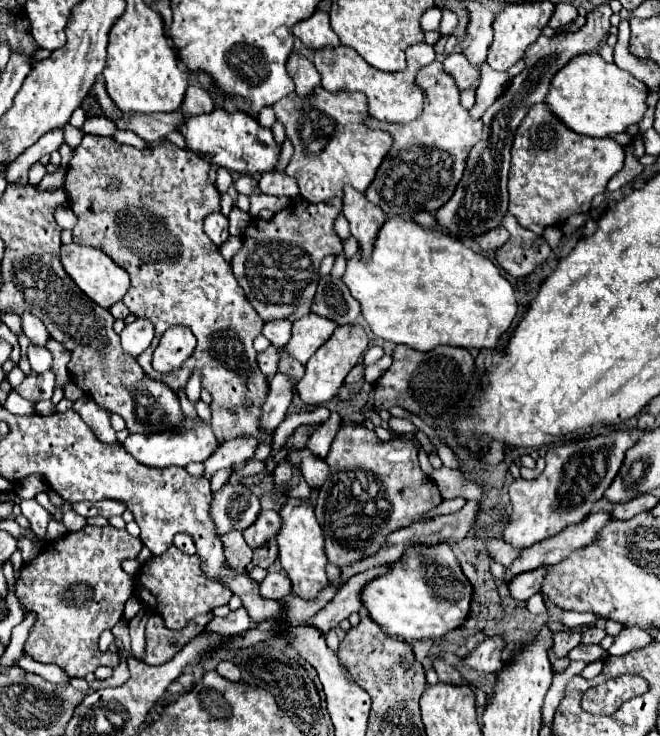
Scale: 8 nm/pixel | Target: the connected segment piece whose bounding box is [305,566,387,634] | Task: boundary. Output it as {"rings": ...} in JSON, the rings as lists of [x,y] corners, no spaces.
{"rings":[[[379,566],[375,570],[367,570],[363,574],[357,574],[357,576],[349,578],[339,588],[339,592],[335,594],[335,598],[331,602],[327,602],[323,606],[323,610],[319,610],[319,614],[315,614],[313,618],[309,618],[305,624],[321,630],[323,634],[327,634],[331,628],[337,628],[341,620],[345,620],[353,612],[361,610],[363,604],[359,604],[359,590],[363,590],[363,586],[367,584],[367,580],[371,580],[375,574],[381,574],[383,570],[387,570],[387,566]]]}

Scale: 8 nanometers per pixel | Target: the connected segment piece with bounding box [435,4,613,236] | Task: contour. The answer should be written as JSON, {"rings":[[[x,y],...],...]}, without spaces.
{"rings":[[[599,4],[593,10],[587,12],[587,24],[573,34],[557,34],[553,38],[541,36],[537,38],[527,50],[525,50],[525,70],[511,80],[507,90],[499,100],[495,100],[483,114],[483,136],[481,140],[469,150],[467,164],[463,178],[459,180],[459,186],[455,188],[455,194],[435,214],[437,224],[441,228],[447,228],[451,236],[455,234],[483,234],[487,230],[493,230],[501,224],[505,212],[507,212],[507,174],[509,174],[509,162],[511,162],[511,144],[515,138],[515,130],[519,122],[525,118],[525,112],[529,106],[543,102],[547,96],[551,78],[557,70],[561,70],[571,58],[587,52],[595,52],[599,44],[609,34],[609,18],[613,10],[609,4]]]}

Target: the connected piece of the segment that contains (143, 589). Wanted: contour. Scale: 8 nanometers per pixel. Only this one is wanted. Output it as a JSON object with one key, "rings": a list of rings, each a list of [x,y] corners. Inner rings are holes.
{"rings":[[[175,546],[161,556],[153,556],[139,568],[139,572],[141,580],[139,588],[135,588],[139,602],[143,602],[151,614],[159,614],[171,630],[181,630],[197,614],[207,614],[213,608],[227,605],[232,597],[228,588],[201,570],[201,560],[197,556],[187,556]]]}

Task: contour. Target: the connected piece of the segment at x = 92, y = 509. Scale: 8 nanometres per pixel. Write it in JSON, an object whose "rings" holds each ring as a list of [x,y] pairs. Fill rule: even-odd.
{"rings":[[[75,502],[71,506],[77,514],[81,514],[85,518],[89,518],[89,516],[105,516],[105,518],[121,516],[127,510],[127,506],[123,506],[121,502]]]}

